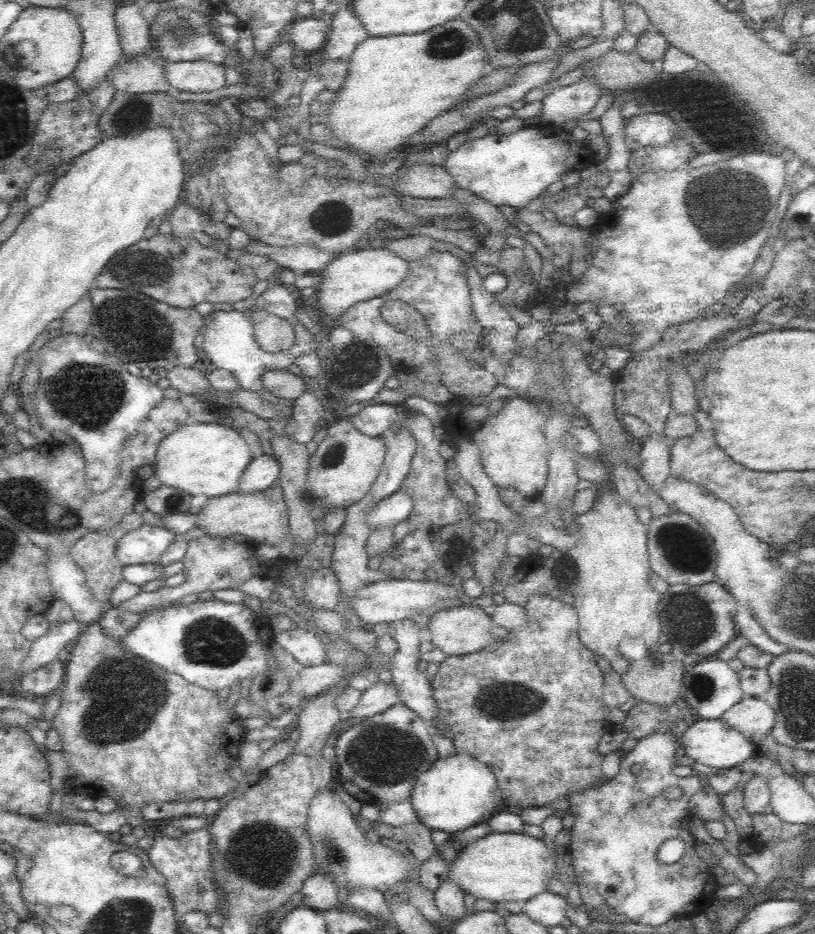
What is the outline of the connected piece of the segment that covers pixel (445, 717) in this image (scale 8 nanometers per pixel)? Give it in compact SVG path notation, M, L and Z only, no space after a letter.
M532 595L525 607L526 626L522 628L514 628L510 630L508 635L501 641L490 642L486 644L482 650L464 654L464 656L450 656L439 662L437 673L431 678L431 685L434 691L434 698L438 705L438 721L448 724L449 730L454 733L454 746L457 754L474 754L474 758L486 762L498 780L498 788L502 790L504 802L508 810L516 810L519 812L522 808L528 806L544 806L550 804L554 800L562 800L564 796L570 796L574 792L586 790L586 788L594 788L600 784L600 780L605 780L602 774L600 764L605 756L598 752L598 742L600 738L614 728L614 723L610 721L610 708L606 706L602 700L602 684L604 675L596 663L596 654L588 650L579 639L579 634L576 634L579 617L574 609L574 606L569 603L564 603L560 599L553 598L550 595Z

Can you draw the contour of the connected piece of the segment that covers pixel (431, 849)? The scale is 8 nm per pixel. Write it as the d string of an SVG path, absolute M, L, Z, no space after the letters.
M420 820L404 824L404 826L390 826L382 821L370 822L367 826L374 826L374 823L380 839L390 838L390 840L408 844L409 849L416 854L416 859L420 863L432 858L432 854L439 852L437 845L430 837L431 828L422 824Z

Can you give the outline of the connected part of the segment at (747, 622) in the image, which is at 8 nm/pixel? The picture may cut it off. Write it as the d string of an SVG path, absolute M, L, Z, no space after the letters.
M744 607L737 609L735 624L738 626L741 634L748 638L750 644L757 646L764 652L778 656L779 654L792 651L789 646L772 640L763 629L762 623L750 613L750 610L744 609Z

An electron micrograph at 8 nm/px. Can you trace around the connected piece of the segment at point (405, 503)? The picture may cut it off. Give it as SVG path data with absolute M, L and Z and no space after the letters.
M404 490L394 492L369 511L371 531L376 528L393 528L396 524L406 521L411 516L413 507L413 499Z

